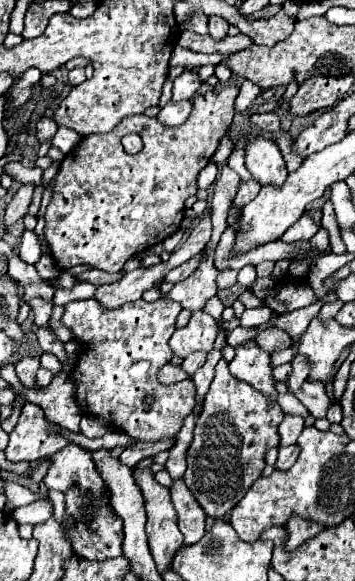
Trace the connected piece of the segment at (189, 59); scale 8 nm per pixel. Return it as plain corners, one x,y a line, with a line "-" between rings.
176,45
169,64
170,66
182,65
186,68
199,68
208,64
218,65
226,58
228,58
226,54
220,54
220,56
217,56
217,53
201,54

